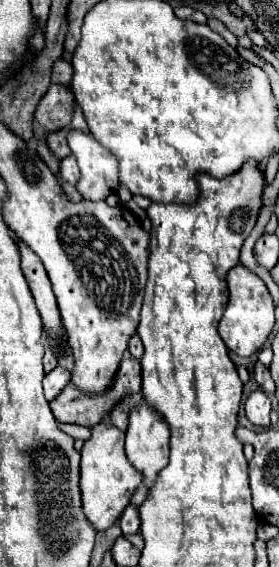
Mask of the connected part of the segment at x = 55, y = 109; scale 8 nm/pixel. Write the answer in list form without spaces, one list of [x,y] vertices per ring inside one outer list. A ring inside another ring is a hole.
[[[51,84],[35,110],[35,120],[47,132],[61,130],[71,124],[73,104],[75,104],[75,98],[73,98],[73,90],[69,86]]]

